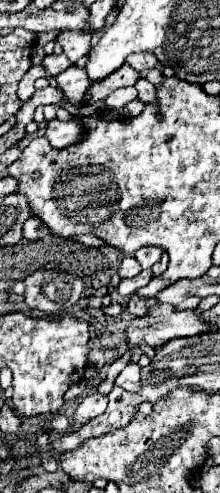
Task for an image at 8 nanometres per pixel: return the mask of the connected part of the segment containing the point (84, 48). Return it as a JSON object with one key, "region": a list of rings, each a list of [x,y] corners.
{"region":[[[63,31],[57,37],[57,43],[63,47],[63,53],[71,63],[77,63],[91,51],[91,33],[85,31]]]}

